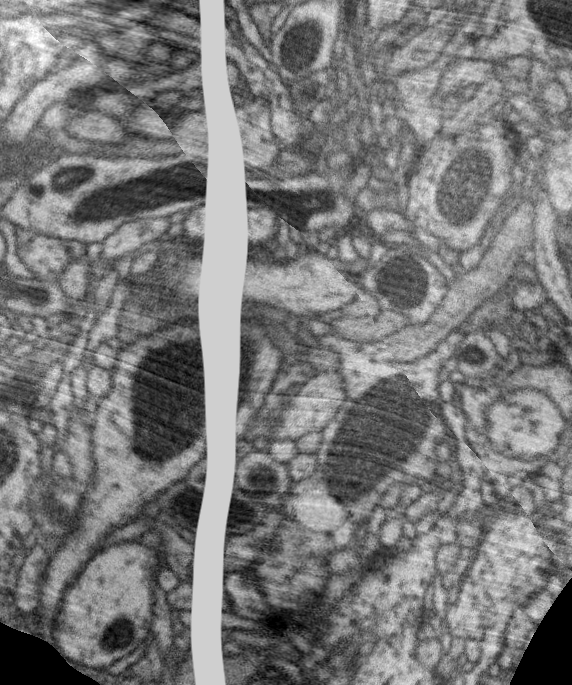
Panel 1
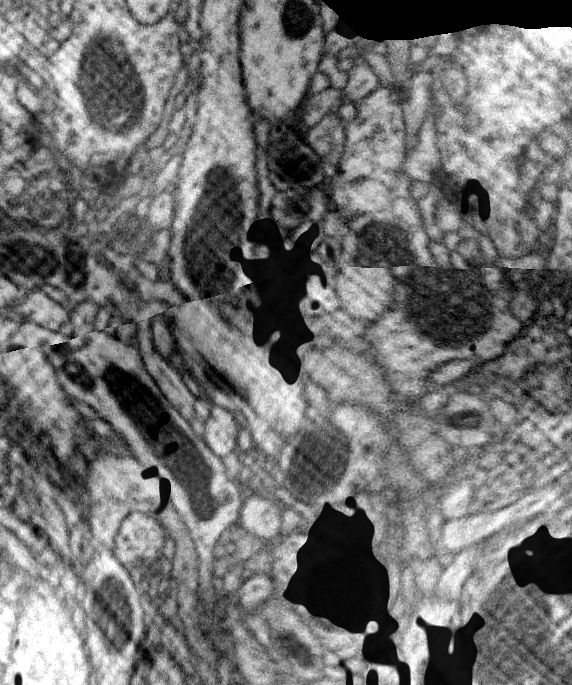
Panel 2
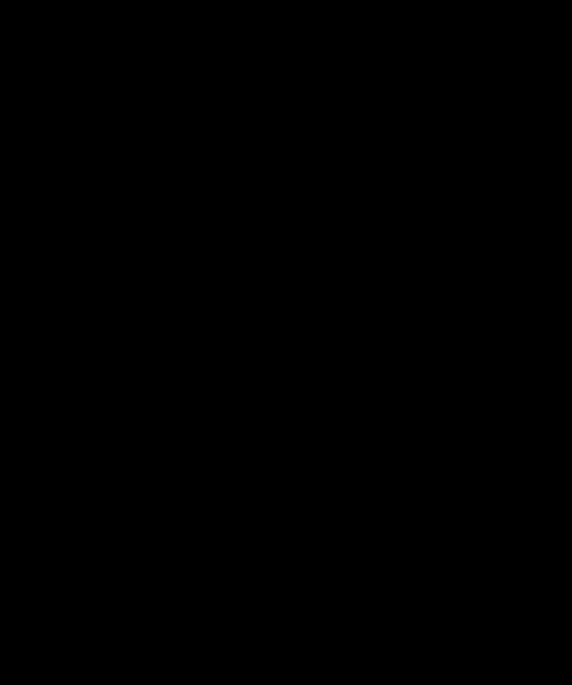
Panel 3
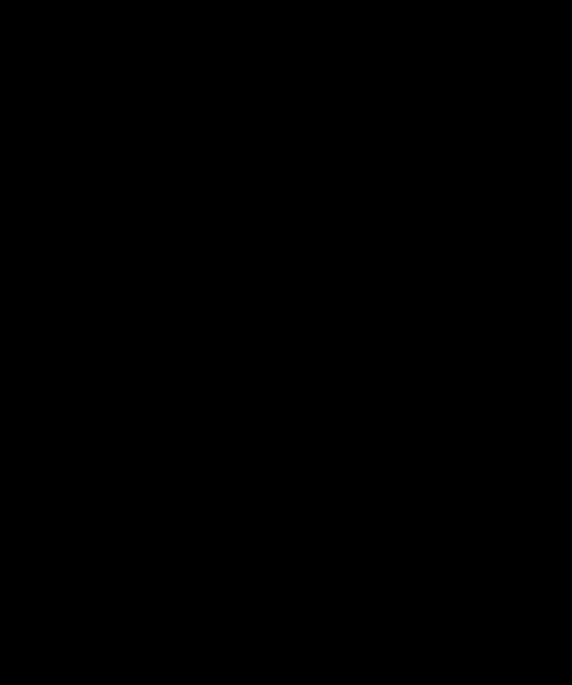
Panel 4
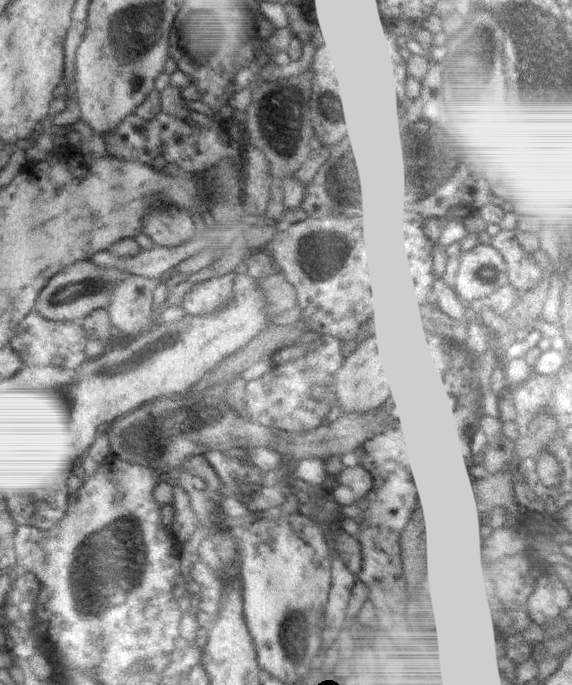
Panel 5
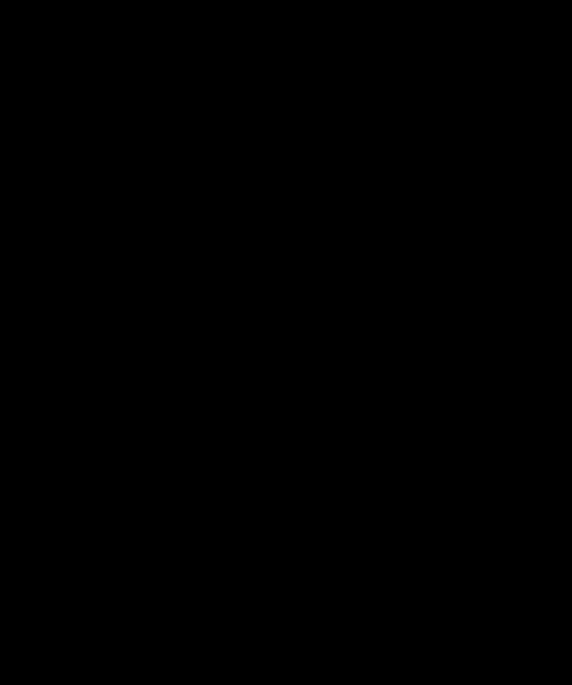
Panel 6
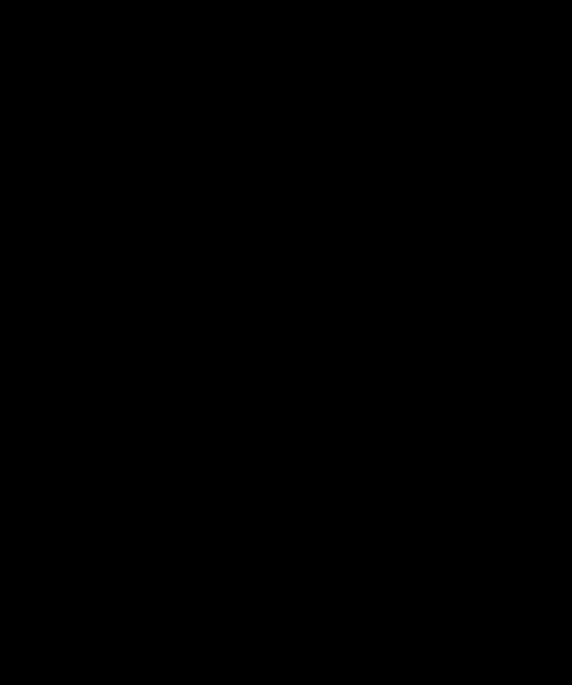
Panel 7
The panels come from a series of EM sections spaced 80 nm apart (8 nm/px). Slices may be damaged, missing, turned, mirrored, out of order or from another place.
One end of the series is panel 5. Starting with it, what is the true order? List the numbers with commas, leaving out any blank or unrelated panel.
5, 2, 1

